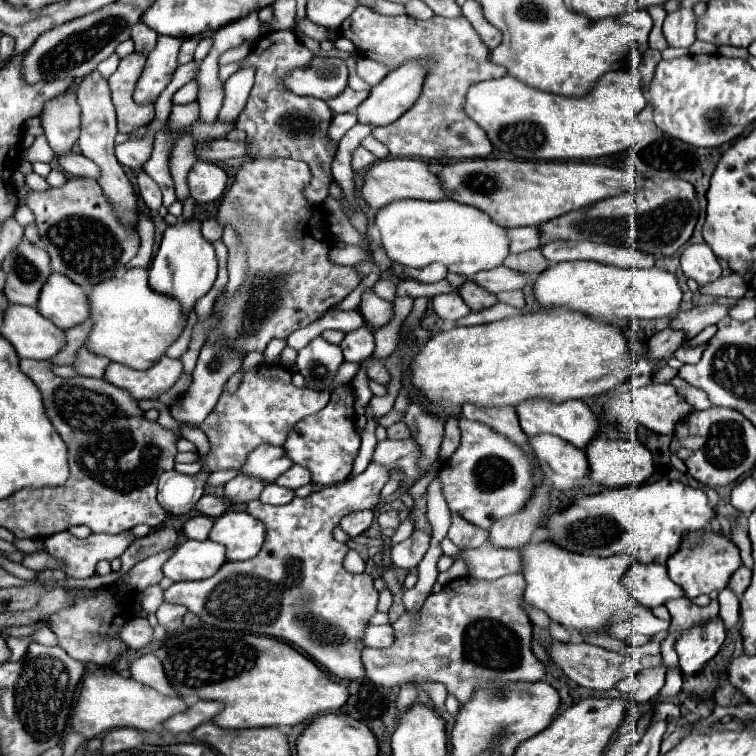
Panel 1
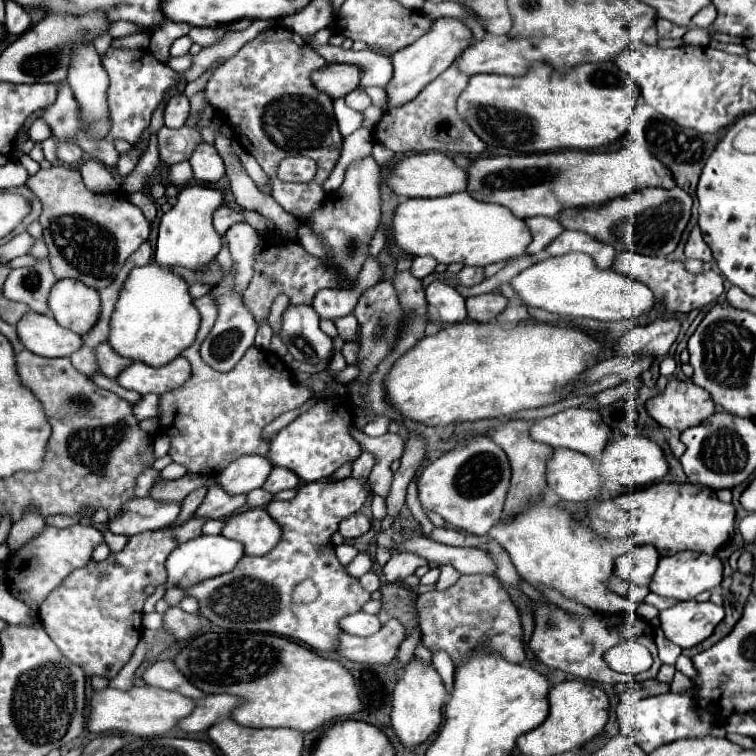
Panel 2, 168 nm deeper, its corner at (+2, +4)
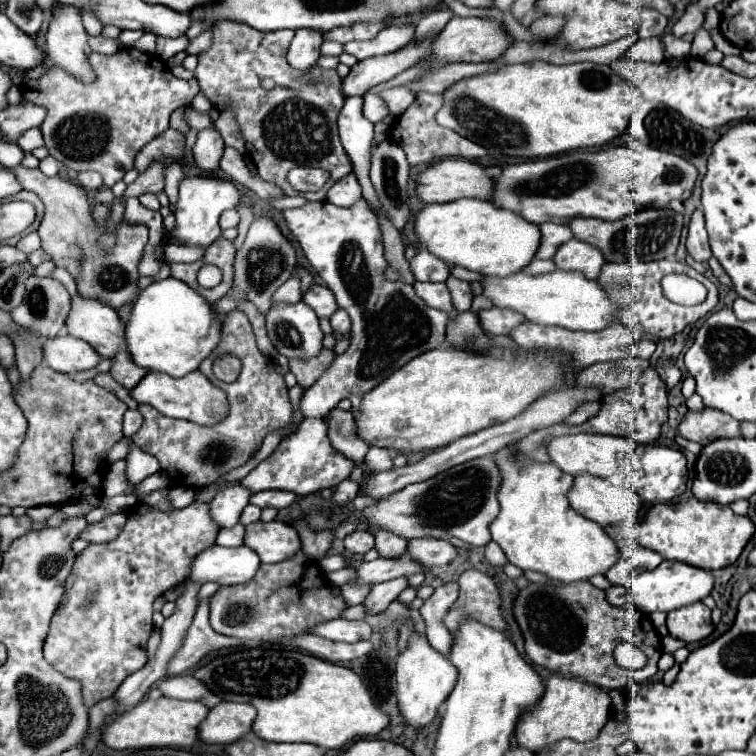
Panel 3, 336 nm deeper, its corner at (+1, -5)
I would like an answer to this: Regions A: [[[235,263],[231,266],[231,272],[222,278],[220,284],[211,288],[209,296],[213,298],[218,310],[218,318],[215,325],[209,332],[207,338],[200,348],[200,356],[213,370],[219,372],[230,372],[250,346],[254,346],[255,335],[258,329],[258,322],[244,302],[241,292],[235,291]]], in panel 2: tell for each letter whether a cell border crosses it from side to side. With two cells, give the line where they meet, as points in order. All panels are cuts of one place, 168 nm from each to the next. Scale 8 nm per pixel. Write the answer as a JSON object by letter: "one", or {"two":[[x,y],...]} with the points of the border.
{"A":"one"}

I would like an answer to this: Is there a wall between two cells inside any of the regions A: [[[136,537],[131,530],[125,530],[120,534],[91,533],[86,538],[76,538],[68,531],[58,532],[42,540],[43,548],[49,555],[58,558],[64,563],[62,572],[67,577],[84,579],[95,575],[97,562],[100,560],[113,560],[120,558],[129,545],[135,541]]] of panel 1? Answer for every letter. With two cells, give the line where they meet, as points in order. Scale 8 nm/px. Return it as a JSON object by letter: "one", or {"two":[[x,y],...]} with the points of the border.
{"A":"one"}

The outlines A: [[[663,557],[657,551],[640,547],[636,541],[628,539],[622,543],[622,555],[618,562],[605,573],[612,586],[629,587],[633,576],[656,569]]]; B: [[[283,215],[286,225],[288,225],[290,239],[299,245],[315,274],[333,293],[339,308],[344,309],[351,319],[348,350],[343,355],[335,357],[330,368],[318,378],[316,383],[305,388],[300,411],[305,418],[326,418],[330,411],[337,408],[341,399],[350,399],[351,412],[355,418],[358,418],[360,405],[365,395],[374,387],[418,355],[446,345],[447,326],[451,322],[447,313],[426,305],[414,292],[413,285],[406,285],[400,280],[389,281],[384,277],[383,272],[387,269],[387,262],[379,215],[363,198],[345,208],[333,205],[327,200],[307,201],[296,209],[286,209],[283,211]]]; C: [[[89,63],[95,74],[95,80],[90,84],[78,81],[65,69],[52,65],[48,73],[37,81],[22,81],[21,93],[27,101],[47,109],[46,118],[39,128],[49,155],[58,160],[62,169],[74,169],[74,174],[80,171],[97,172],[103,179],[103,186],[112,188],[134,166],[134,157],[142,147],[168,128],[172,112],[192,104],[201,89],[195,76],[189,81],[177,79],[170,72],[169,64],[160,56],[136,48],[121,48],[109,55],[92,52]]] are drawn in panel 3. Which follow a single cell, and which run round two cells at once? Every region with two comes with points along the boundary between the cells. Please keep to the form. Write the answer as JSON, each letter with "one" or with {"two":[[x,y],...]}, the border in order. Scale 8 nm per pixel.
{"A":"one","B":"one","C":"one"}

